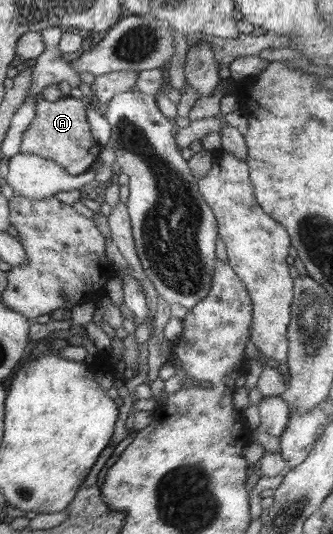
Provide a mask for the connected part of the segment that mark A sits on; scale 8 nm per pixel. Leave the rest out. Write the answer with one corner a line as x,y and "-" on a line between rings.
41,94
34,98
34,118
23,131
19,144
19,153
33,154
53,160
67,174
77,175
90,169
99,156
99,146
91,138
89,126
85,122
85,104
83,100
67,97
57,102
43,100

